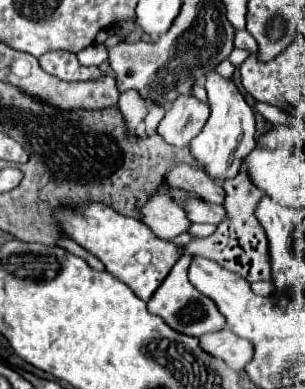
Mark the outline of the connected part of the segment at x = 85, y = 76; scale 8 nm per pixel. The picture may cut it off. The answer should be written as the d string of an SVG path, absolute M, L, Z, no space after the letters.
M54 50L46 52L38 58L40 68L56 78L62 78L66 82L88 82L88 80L100 80L106 76L104 70L98 66L82 66L72 52Z

